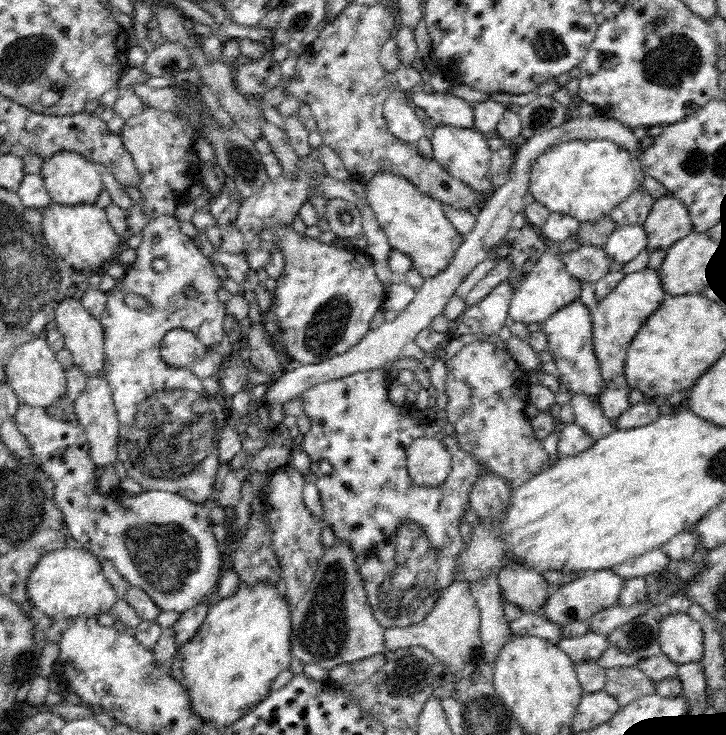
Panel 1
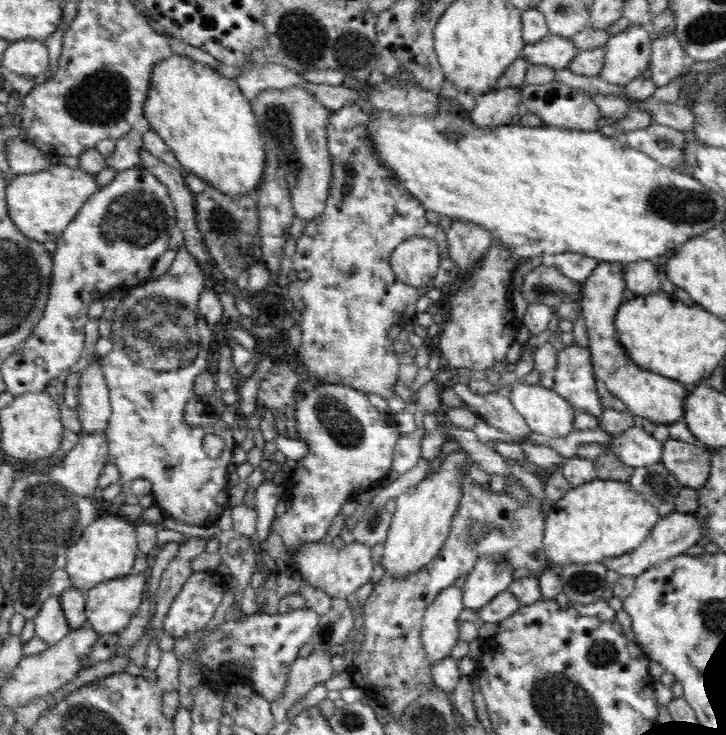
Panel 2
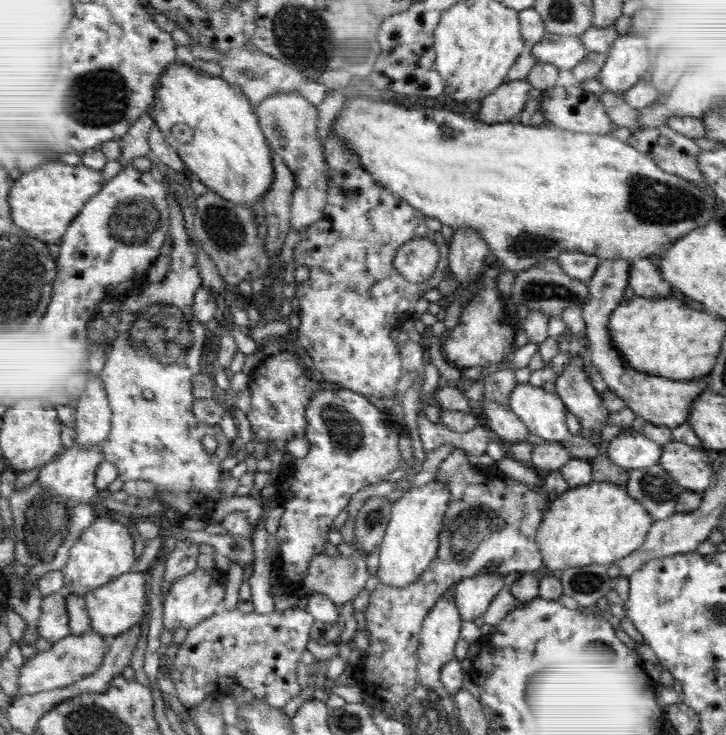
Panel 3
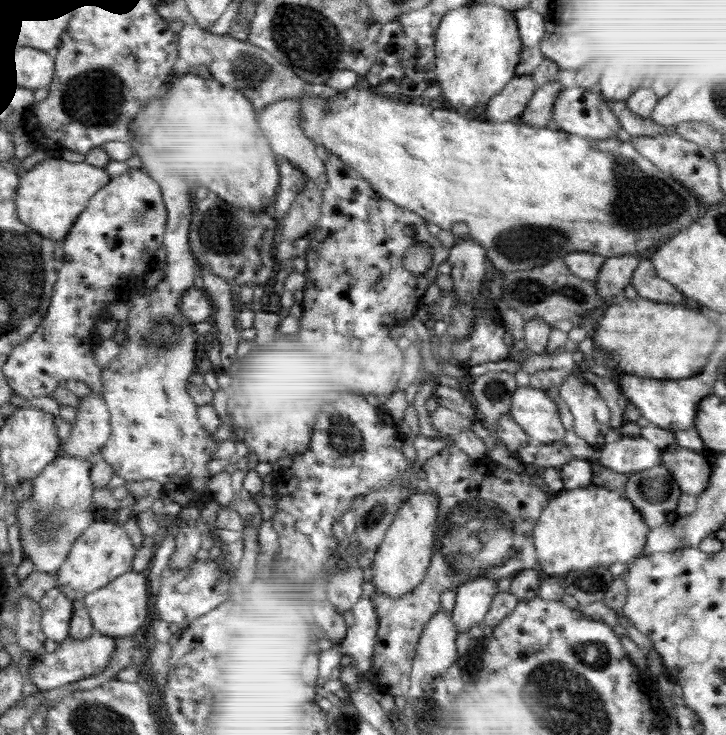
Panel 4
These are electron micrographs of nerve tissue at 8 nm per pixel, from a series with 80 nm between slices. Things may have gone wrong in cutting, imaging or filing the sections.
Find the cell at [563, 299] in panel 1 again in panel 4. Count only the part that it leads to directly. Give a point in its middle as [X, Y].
[535, 411]

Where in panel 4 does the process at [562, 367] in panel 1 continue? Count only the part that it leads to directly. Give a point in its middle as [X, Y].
[592, 421]

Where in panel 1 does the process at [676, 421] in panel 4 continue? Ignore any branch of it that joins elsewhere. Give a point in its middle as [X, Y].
[616, 318]

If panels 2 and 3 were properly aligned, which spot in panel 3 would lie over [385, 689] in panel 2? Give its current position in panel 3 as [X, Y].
[385, 689]

